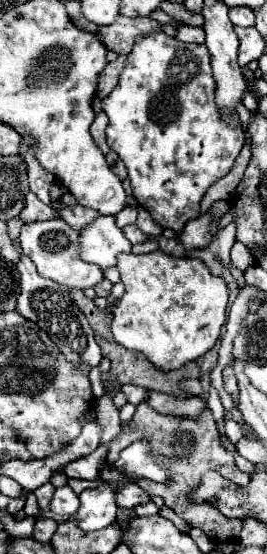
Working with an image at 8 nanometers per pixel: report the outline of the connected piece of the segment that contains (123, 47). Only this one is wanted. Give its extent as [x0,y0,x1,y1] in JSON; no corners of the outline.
[97,16,163,56]

